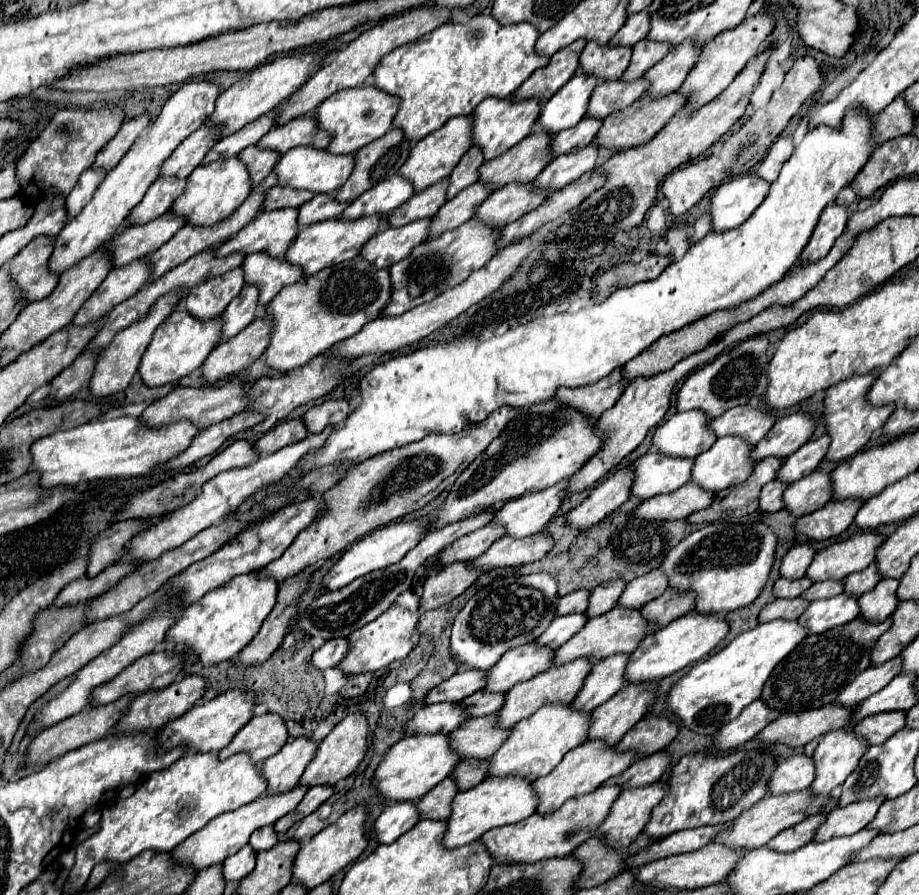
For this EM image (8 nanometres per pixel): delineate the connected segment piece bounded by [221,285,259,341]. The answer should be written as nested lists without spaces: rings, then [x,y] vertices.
[[[245,285],[241,293],[227,305],[227,311],[223,311],[221,341],[227,341],[229,337],[237,335],[241,329],[245,329],[255,319],[257,299],[259,299],[259,287]]]

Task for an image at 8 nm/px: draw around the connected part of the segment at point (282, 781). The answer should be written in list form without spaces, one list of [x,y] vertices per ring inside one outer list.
[[[297,737],[287,741],[283,749],[277,755],[269,757],[261,767],[263,777],[269,781],[265,795],[283,793],[289,787],[297,785],[303,771],[307,769],[307,763],[311,763],[315,751],[317,743],[309,737]]]

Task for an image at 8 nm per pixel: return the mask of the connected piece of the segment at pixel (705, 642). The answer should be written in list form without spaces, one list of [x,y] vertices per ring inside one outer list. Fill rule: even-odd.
[[[687,613],[675,621],[671,621],[661,631],[655,631],[653,635],[647,635],[643,643],[637,647],[637,651],[631,655],[631,661],[627,665],[627,681],[629,683],[641,683],[651,679],[663,679],[691,663],[697,663],[705,655],[709,655],[727,635],[729,623],[725,617],[717,613]]]

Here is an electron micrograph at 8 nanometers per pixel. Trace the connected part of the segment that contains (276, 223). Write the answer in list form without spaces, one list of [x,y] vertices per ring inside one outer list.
[[[275,209],[259,213],[249,225],[245,225],[235,237],[225,241],[217,255],[225,257],[235,251],[243,253],[269,253],[283,257],[293,239],[297,237],[297,209]]]

